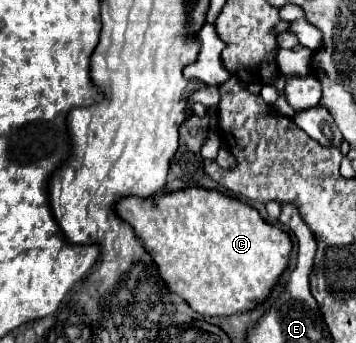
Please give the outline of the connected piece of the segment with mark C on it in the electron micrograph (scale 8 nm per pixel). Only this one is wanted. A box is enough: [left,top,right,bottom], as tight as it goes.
[115,187,291,315]

